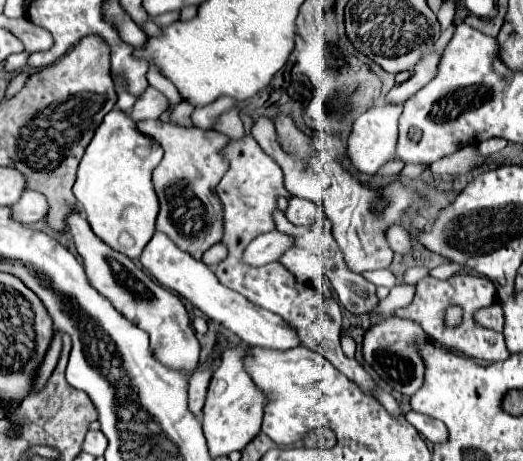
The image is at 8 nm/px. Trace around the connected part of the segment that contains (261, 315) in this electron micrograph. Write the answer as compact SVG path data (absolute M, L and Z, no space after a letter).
M155 231L151 241L145 245L139 261L163 287L191 301L203 315L221 323L231 333L239 335L247 345L259 345L279 351L287 351L299 345L297 335L293 335L293 329L285 325L283 319L279 319L279 315L273 315L271 311L265 311L261 307L253 307L253 303L249 303L243 295L237 295L237 291L229 291L229 287L219 283L211 267L181 251L165 233Z

